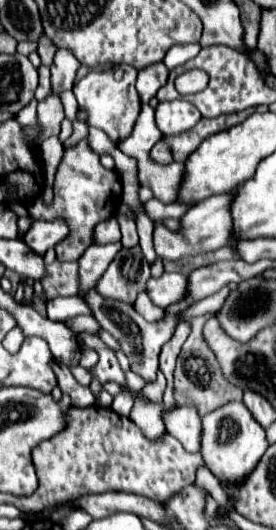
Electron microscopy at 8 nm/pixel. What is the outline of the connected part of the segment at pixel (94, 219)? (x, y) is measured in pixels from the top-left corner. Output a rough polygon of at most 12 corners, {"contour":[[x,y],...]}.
{"contour":[[88,140],[66,148],[54,200],[30,200],[42,220],[64,218],[70,234],[60,262],[94,244],[98,222],[112,218],[122,184]]}

